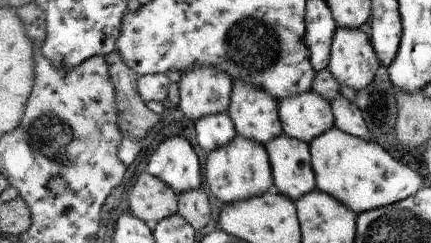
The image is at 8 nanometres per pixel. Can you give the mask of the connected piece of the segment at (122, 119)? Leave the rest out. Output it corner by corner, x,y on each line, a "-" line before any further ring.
114,50
104,57
110,68
111,82
115,84
119,111
119,130
129,140
144,139
148,131
160,121
160,114
151,111
137,90
139,75
122,61

